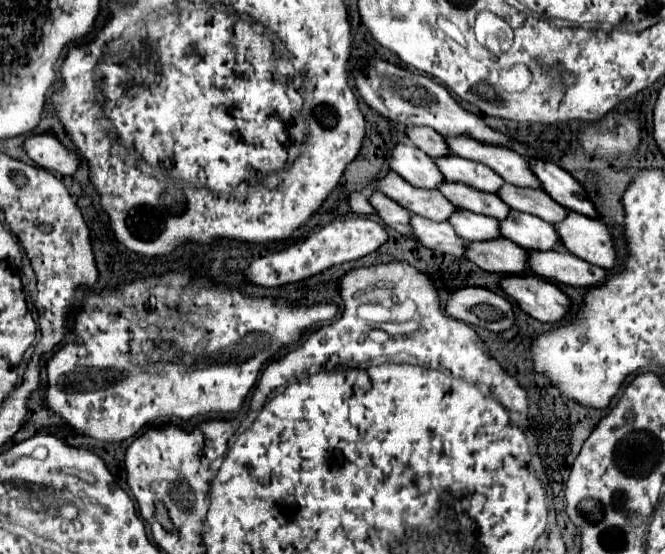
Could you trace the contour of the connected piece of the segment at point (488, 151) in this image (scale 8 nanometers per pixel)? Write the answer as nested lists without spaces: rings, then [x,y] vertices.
[[[467,136],[445,138],[445,140],[457,156],[493,168],[507,184],[521,186],[521,188],[543,190],[537,176],[533,176],[533,170],[529,168],[529,162],[523,156],[519,156],[517,152],[507,150],[507,148],[499,148],[499,146],[479,144],[477,140],[467,138]]]

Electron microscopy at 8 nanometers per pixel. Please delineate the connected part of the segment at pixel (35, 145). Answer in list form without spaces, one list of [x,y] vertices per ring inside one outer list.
[[[31,134],[23,142],[25,154],[41,168],[59,172],[59,174],[73,174],[77,170],[77,156],[67,152],[57,138],[47,134]]]

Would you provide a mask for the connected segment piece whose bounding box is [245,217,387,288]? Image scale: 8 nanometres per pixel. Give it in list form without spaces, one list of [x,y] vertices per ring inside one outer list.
[[[369,217],[345,220],[337,218],[329,226],[311,234],[305,242],[293,244],[283,252],[269,254],[269,256],[255,260],[245,270],[245,284],[253,284],[253,286],[261,286],[261,288],[275,288],[275,286],[299,282],[303,278],[319,274],[335,264],[343,264],[343,262],[351,262],[361,256],[367,256],[371,252],[375,252],[377,248],[381,248],[385,242],[387,242],[387,230],[379,222],[375,222]]]

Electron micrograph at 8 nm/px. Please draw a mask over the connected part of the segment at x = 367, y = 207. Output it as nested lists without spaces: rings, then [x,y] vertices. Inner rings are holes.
[[[353,192],[349,196],[351,210],[360,215],[376,214],[376,210],[369,203],[368,198],[361,192]]]

